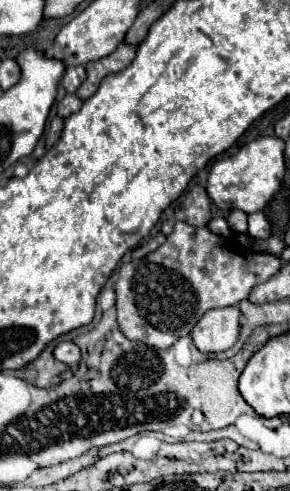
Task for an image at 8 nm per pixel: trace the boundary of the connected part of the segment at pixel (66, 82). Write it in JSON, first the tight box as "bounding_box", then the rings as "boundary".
{"bounding_box":[63,67,85,93],"boundary":[[[67,67],[65,75],[63,75],[63,87],[67,89],[67,93],[75,93],[77,87],[85,81],[85,67]]]}

